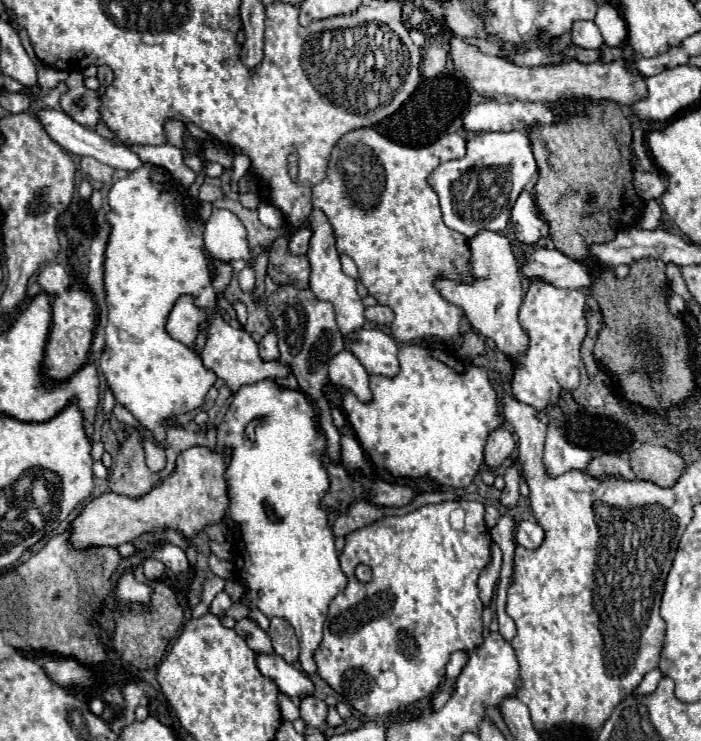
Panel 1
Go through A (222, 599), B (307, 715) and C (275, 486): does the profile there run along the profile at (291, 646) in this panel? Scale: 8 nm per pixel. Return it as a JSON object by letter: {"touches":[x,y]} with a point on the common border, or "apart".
{"A":"apart","B":"apart","C":{"touches":[293,630]}}

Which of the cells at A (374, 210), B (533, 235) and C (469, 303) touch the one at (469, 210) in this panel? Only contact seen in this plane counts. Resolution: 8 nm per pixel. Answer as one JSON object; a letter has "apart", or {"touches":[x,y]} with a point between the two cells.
{"A":{"touches":[437,193]},"B":{"touches":[513,205]},"C":{"touches":[482,230]}}

